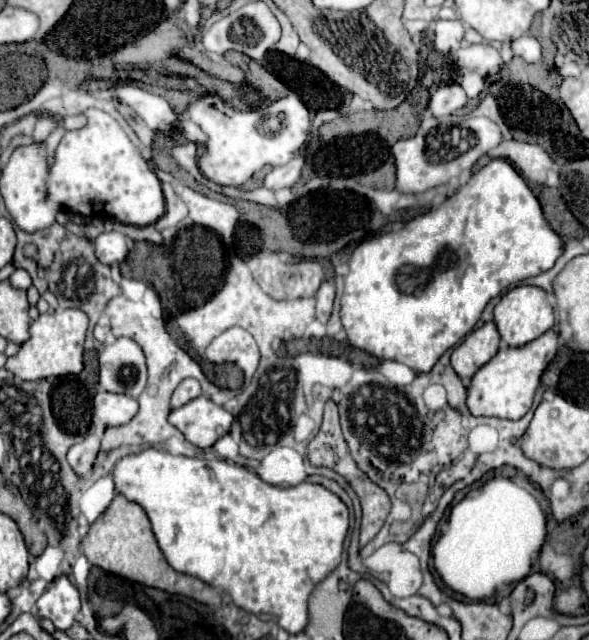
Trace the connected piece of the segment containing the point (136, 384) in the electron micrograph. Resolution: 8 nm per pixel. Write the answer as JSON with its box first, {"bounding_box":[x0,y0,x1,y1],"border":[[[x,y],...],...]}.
{"bounding_box":[99,338,147,398],"border":[[[117,338],[99,352],[99,384],[137,398],[147,384],[145,354],[131,338]]]}

